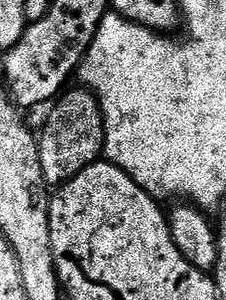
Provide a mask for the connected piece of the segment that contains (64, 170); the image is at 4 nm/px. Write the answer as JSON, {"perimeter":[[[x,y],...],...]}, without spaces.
{"perimeter":[[[82,86],[64,91],[50,105],[49,111],[51,113],[43,124],[43,133],[40,131],[37,136],[41,154],[41,174],[48,186],[61,186],[81,174],[85,166],[96,163],[104,155],[105,122],[99,99]]]}

